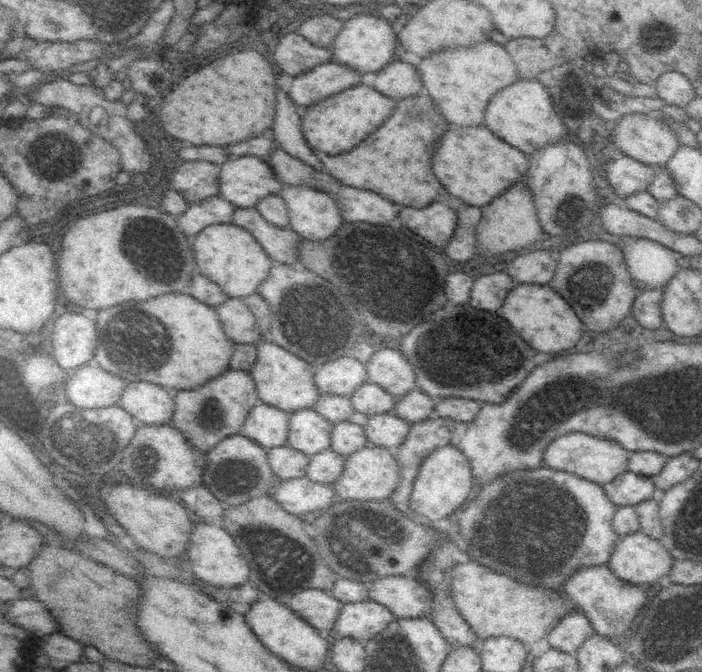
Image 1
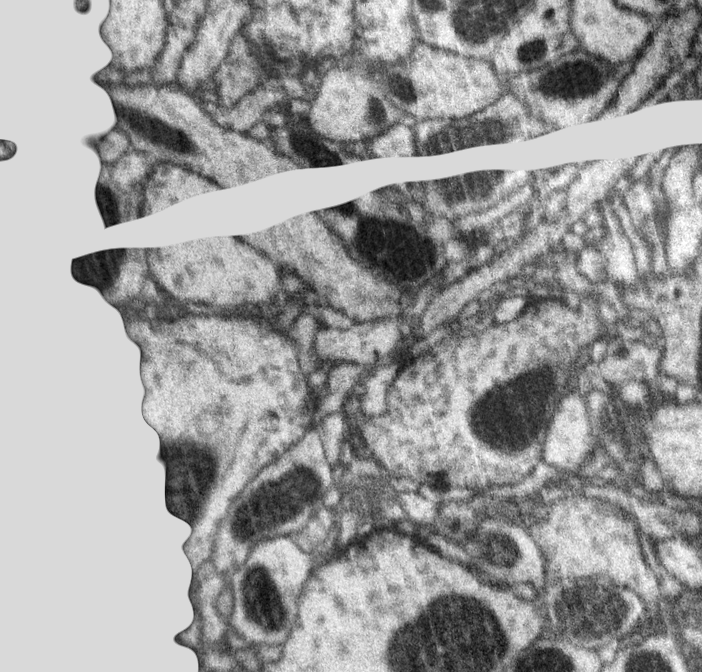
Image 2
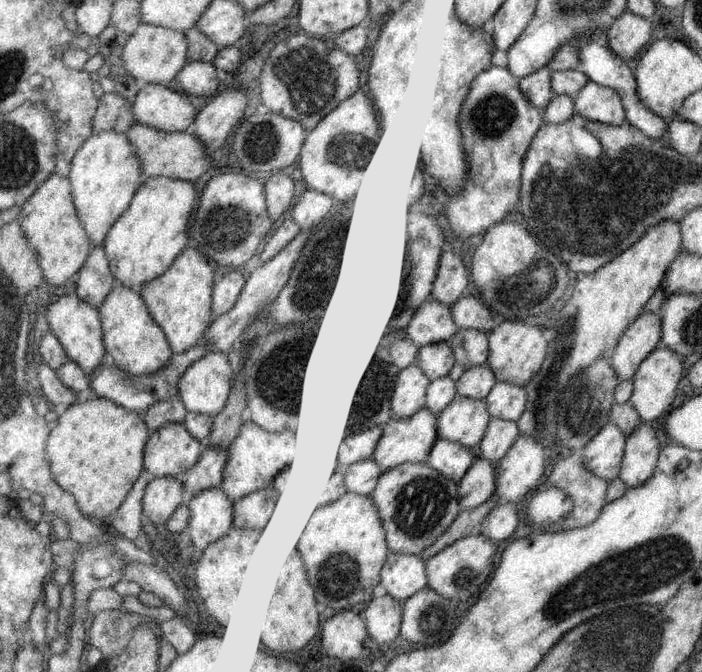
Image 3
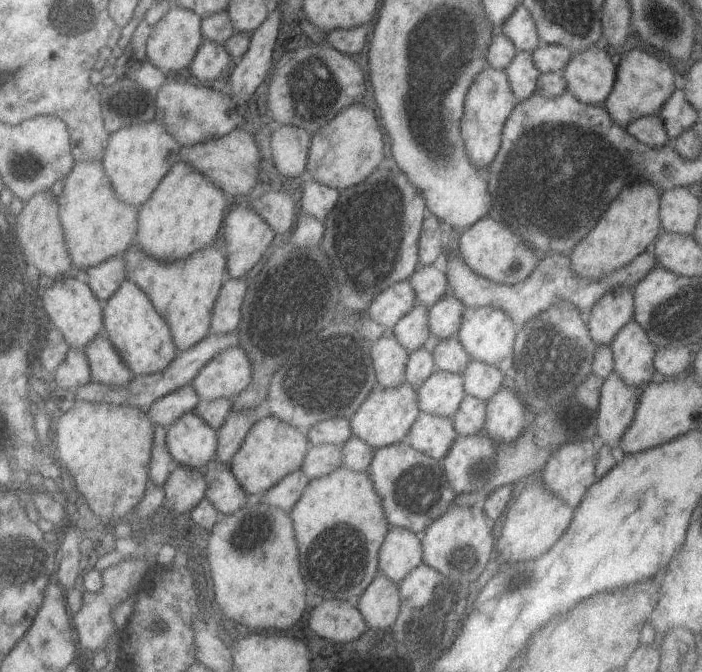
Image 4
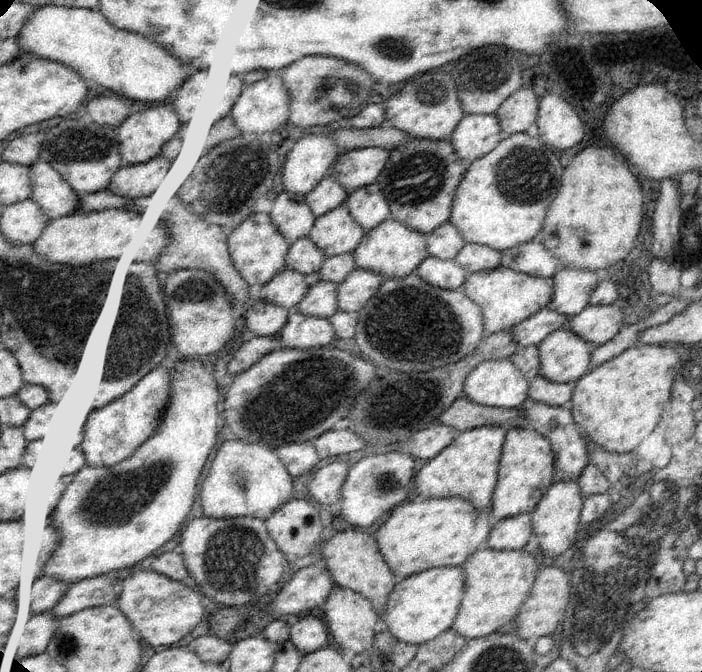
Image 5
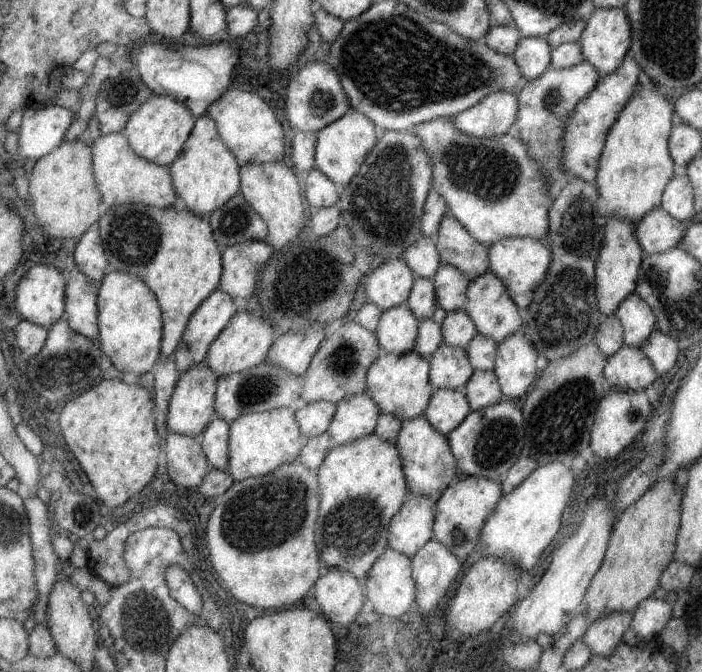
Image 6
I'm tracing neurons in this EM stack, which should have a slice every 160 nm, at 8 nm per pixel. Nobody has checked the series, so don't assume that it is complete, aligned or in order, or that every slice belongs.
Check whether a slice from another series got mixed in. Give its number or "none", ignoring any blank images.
2

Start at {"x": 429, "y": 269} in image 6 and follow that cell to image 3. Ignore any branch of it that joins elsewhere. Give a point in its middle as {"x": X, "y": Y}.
{"x": 471, "y": 314}

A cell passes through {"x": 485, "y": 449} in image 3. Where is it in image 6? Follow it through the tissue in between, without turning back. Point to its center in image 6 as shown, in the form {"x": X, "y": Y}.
{"x": 481, "y": 390}

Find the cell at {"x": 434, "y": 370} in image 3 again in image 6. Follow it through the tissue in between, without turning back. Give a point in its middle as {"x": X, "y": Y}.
{"x": 422, "y": 302}

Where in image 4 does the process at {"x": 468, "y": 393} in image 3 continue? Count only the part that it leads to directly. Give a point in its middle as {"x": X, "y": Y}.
{"x": 449, "y": 355}

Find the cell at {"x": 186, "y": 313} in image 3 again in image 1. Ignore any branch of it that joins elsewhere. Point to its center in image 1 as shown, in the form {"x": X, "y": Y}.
{"x": 396, "y": 161}

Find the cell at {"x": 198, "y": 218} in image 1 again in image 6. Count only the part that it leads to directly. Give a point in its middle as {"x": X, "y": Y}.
{"x": 215, "y": 438}

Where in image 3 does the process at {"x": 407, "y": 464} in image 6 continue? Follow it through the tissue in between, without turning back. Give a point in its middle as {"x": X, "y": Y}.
{"x": 417, "y": 506}

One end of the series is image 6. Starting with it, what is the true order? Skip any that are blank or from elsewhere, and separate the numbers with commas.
6, 1, 4, 5, 3

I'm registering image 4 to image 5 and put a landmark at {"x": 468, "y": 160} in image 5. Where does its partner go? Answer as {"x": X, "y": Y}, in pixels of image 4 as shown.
{"x": 387, "y": 540}

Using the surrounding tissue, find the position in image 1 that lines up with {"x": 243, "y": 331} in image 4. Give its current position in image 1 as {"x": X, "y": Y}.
{"x": 349, "y": 228}

